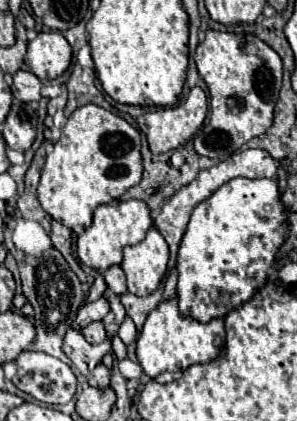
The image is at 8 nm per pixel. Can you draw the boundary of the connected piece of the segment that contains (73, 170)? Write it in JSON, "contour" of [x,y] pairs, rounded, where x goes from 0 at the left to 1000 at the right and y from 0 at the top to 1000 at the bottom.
{"contour":[[[286,247],[259,257],[152,375],[125,470],[138,494],[226,542],[306,537],[313,499],[333,485],[394,475],[421,451],[455,442],[481,413],[475,318],[407,276],[327,252]]]}

